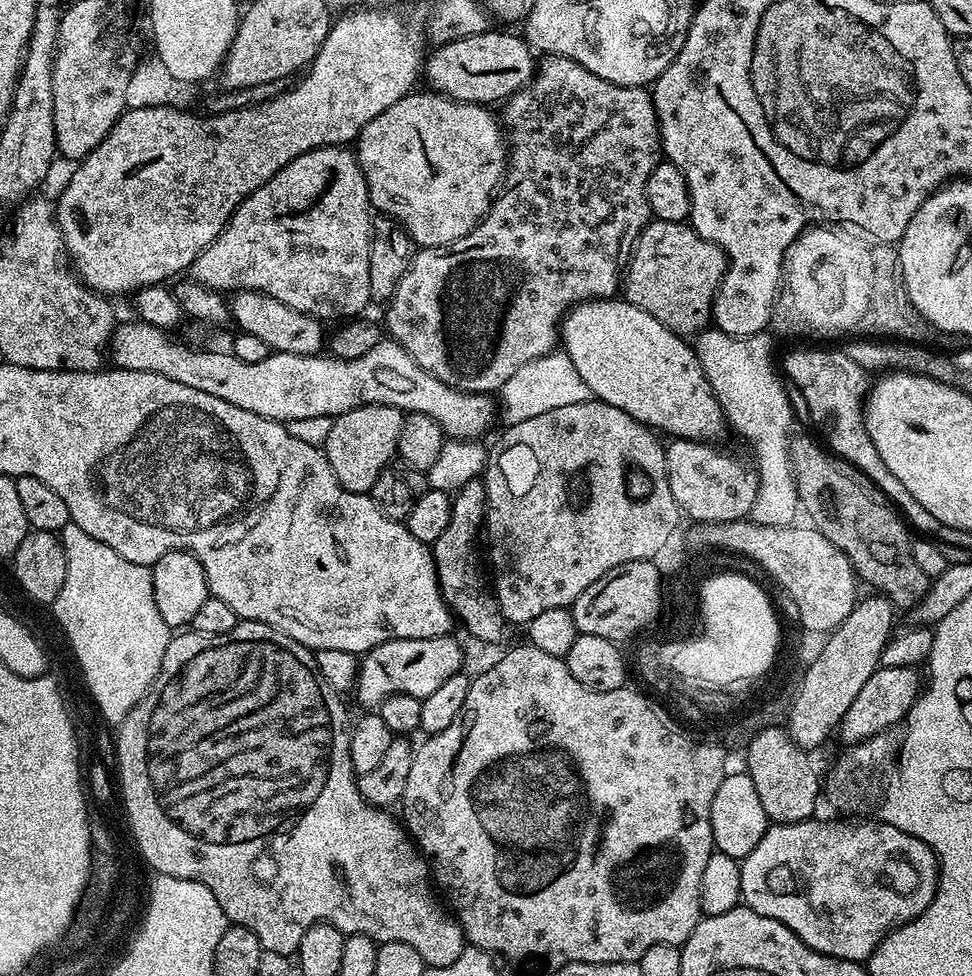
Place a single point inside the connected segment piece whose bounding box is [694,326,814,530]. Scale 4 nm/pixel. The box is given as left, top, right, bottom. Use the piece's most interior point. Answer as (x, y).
(739, 368)

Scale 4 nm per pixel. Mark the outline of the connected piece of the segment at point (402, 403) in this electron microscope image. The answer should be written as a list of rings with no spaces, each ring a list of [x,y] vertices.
[[[133,322],[134,324],[117,323],[115,330],[112,332],[110,341],[110,360],[115,367],[125,368],[126,370],[142,370],[150,374],[162,374],[162,378],[170,378],[174,382],[182,382],[182,386],[194,386],[194,390],[202,390],[202,394],[211,394],[213,398],[222,398],[222,402],[230,402],[230,406],[238,406],[242,410],[250,410],[250,414],[258,414],[267,420],[278,420],[287,422],[290,420],[301,420],[302,418],[318,418],[319,416],[338,417],[344,412],[354,410],[358,406],[366,406],[367,404],[381,404],[382,406],[394,406],[401,412],[407,414],[409,412],[417,412],[418,414],[426,414],[430,418],[434,418],[434,422],[438,422],[438,426],[444,431],[445,437],[455,438],[457,440],[475,440],[483,437],[483,432],[495,421],[498,416],[497,409],[494,407],[494,400],[491,395],[483,392],[463,392],[457,388],[446,386],[444,382],[438,378],[434,378],[434,374],[430,374],[426,370],[422,370],[422,366],[418,366],[418,362],[414,362],[414,358],[410,358],[410,354],[400,344],[391,338],[381,338],[380,341],[371,346],[370,350],[366,350],[360,357],[354,357],[353,360],[337,359],[330,354],[317,354],[314,356],[303,356],[302,354],[290,354],[289,352],[272,352],[266,358],[262,358],[262,362],[242,362],[242,358],[232,355],[231,351],[224,352],[194,352],[190,348],[182,348],[174,344],[169,338],[169,333],[162,328],[156,328],[152,324],[141,322]]]

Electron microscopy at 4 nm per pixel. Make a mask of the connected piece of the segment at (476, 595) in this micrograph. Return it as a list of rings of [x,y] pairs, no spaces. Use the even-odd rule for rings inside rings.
[[[483,479],[471,480],[458,489],[451,497],[450,522],[446,522],[442,535],[430,547],[440,593],[459,627],[461,624],[474,639],[481,640],[484,644],[496,644],[504,636],[506,621],[485,573],[484,576],[480,573],[480,556],[476,553],[476,539],[479,536],[481,539],[484,528],[485,498]]]

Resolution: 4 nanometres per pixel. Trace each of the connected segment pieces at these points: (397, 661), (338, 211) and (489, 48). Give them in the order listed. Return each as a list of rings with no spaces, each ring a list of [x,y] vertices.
[[[447,635],[435,636],[434,638],[391,640],[390,642],[382,642],[370,651],[363,653],[360,661],[360,673],[354,689],[354,697],[356,696],[357,702],[365,704],[368,707],[365,709],[372,710],[386,698],[390,698],[399,692],[419,700],[424,700],[430,694],[434,694],[434,690],[438,690],[438,686],[442,686],[442,682],[446,682],[446,678],[454,678],[463,669],[460,667],[464,664],[464,652],[460,649],[459,642],[452,639],[451,635]]]
[[[344,146],[311,148],[310,151],[303,152],[301,156],[291,160],[282,170],[278,170],[278,174],[274,174],[274,178],[270,178],[270,182],[266,182],[258,190],[254,190],[254,194],[247,196],[238,205],[235,214],[226,222],[222,234],[218,234],[218,238],[214,238],[214,242],[210,242],[210,246],[206,246],[206,250],[202,250],[202,254],[198,254],[198,258],[194,258],[190,276],[191,279],[197,280],[200,284],[205,284],[208,288],[221,294],[235,294],[241,290],[265,292],[270,298],[278,298],[278,302],[307,316],[315,316],[321,322],[327,322],[327,320],[344,322],[349,318],[359,317],[363,313],[360,311],[372,300],[370,294],[370,242],[373,227],[374,209],[368,197],[366,178],[362,174],[360,163],[356,160],[355,151]]]
[[[489,30],[433,47],[426,60],[426,76],[432,79],[431,91],[439,95],[467,104],[492,106],[495,105],[495,100],[507,100],[532,79],[532,56],[534,57],[533,49],[528,47],[523,35],[511,36],[508,32]]]

